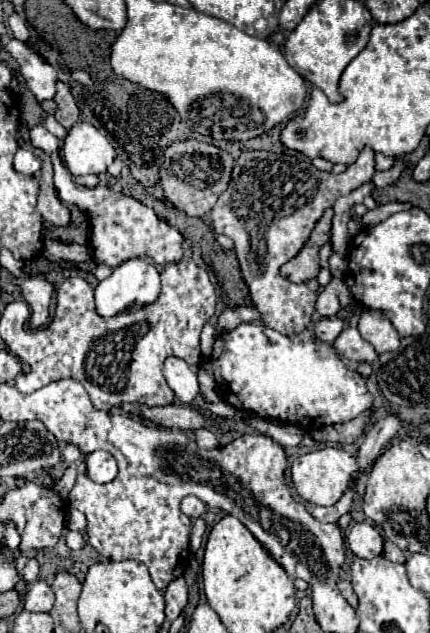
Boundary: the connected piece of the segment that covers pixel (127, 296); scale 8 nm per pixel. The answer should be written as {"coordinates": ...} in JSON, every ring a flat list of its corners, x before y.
{"coordinates":[[132,258,122,262,112,270,108,278,104,278,94,292,96,298,96,310,100,316,116,316,118,312,124,312,132,306,142,306,142,304,152,304,160,294,160,272,158,268,142,258]]}

